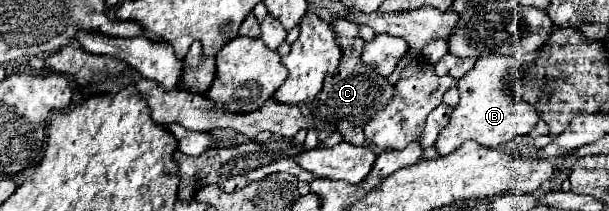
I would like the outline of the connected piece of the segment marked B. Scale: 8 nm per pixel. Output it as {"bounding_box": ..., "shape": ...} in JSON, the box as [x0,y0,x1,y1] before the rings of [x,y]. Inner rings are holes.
{"bounding_box":[435,54,541,156],"shape":[[[490,54],[479,58],[469,74],[465,74],[457,90],[461,94],[459,106],[453,110],[449,124],[441,130],[435,148],[439,156],[447,156],[457,150],[465,140],[475,140],[485,148],[497,148],[513,140],[515,136],[529,134],[533,126],[541,120],[533,104],[525,104],[509,92],[509,72],[515,68],[515,58],[504,58],[501,54]]]}

